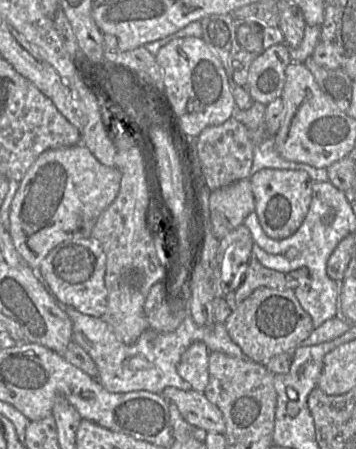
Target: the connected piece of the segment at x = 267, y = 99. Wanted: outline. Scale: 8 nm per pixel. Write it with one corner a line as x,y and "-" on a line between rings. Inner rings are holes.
285,43
271,46
253,60
246,89
254,102
266,106
281,97
285,70
291,62
290,49

